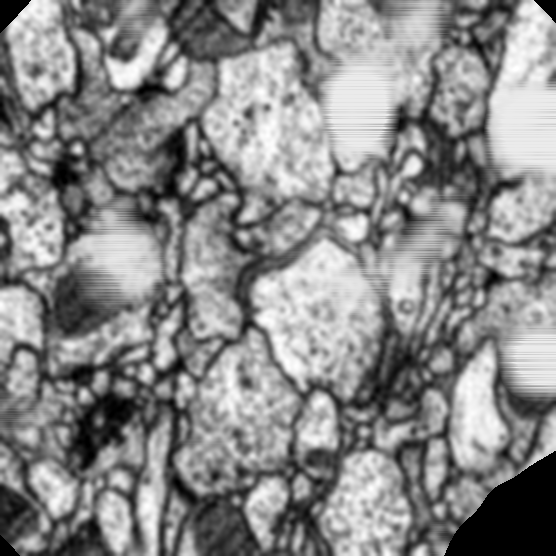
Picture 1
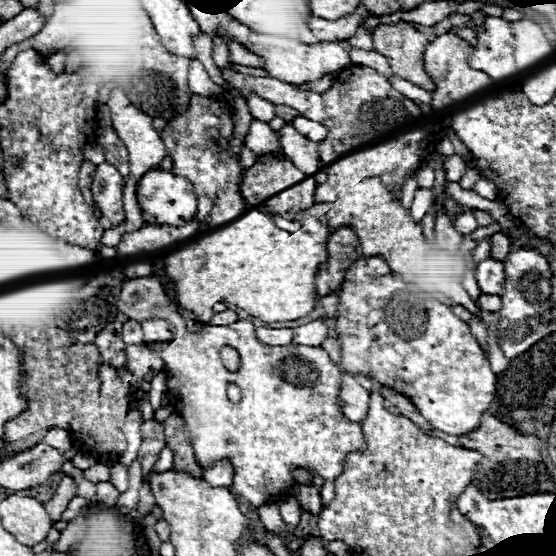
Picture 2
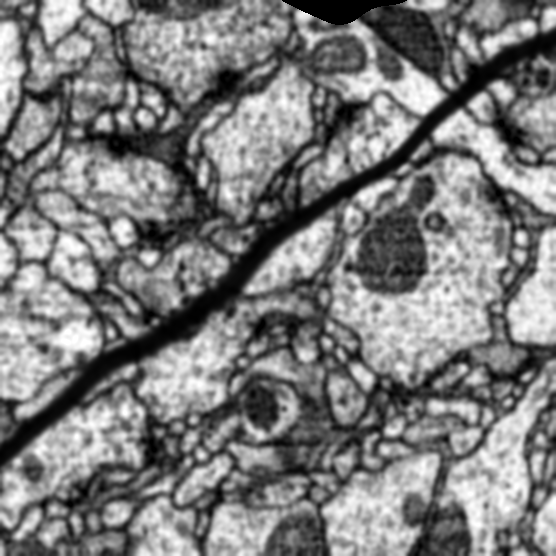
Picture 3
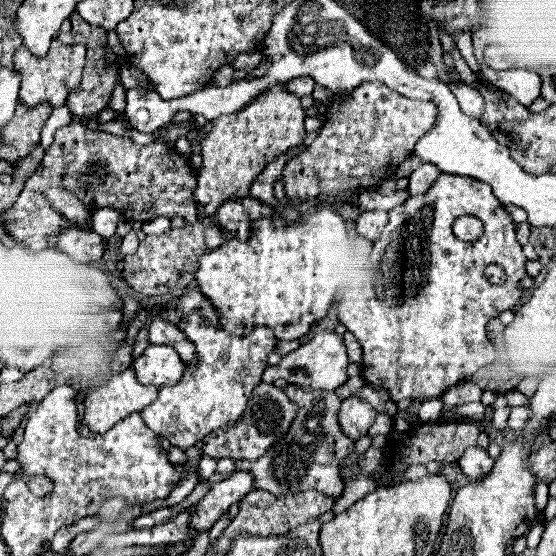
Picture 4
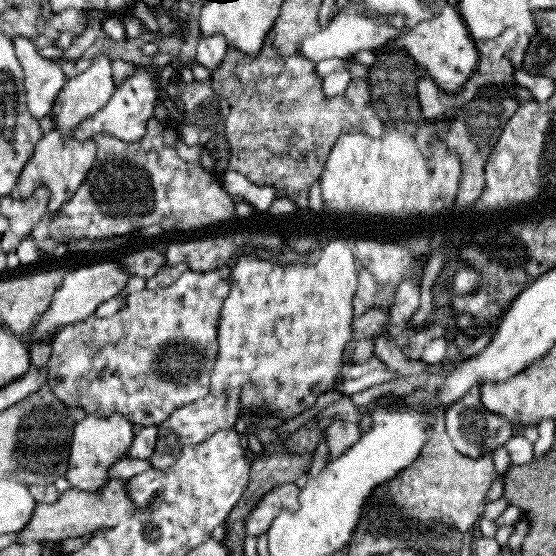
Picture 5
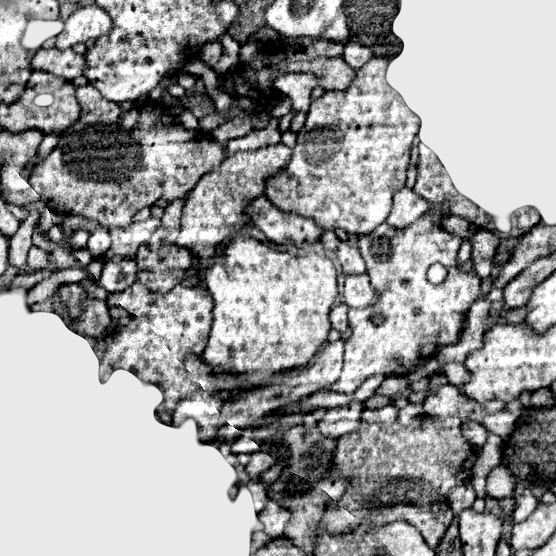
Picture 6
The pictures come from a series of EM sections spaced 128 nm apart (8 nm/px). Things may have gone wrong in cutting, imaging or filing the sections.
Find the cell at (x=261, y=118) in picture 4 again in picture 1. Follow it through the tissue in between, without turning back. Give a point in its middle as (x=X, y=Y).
(x=213, y=263)

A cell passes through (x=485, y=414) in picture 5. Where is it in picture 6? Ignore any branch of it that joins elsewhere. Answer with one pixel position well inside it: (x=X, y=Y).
(x=446, y=402)

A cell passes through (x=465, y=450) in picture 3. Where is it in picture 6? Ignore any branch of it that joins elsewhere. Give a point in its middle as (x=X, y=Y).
(x=480, y=533)

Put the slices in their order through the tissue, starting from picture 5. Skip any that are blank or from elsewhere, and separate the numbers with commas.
5, 1, 6, 2, 4, 3

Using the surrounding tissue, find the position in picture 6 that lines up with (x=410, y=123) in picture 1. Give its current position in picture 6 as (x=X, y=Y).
(x=469, y=245)

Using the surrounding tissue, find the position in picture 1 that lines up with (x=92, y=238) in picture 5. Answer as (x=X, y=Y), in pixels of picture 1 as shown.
(x=96, y=352)

